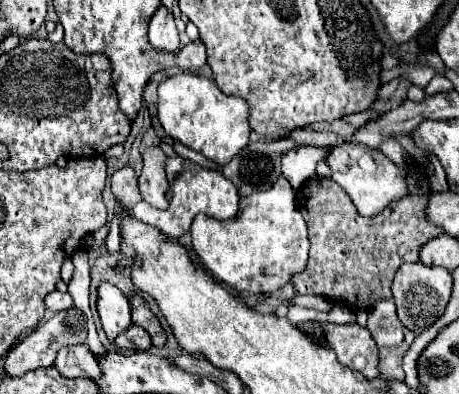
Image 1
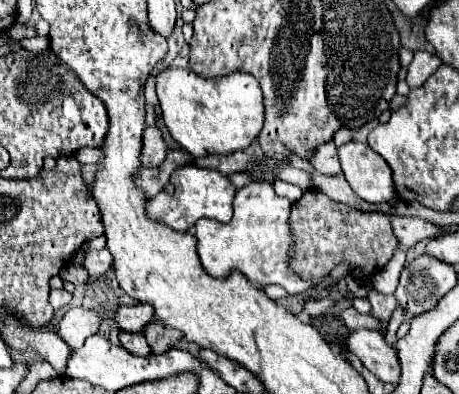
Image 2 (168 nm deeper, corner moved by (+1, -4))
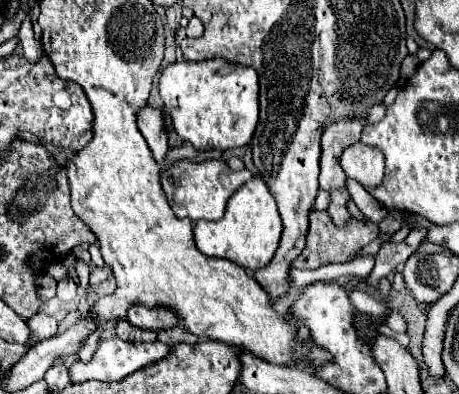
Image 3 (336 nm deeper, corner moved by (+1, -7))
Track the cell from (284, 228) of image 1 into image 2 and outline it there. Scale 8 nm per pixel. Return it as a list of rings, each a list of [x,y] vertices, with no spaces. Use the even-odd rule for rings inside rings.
[[[246,184],[234,196],[234,216],[228,224],[202,218],[194,226],[198,238],[198,256],[202,268],[214,278],[226,278],[232,272],[244,274],[254,286],[280,284],[288,294],[300,294],[310,288],[290,267],[294,234],[290,230],[290,202],[280,198],[270,184]]]

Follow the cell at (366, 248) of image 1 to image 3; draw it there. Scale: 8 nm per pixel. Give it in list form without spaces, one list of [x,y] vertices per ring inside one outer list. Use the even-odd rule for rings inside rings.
[[[314,209],[310,213],[310,229],[308,229],[308,237],[306,237],[306,247],[298,255],[298,259],[292,263],[292,267],[294,269],[318,269],[328,263],[344,263],[344,261],[348,261],[348,257],[356,257],[356,253],[360,249],[364,249],[376,237],[378,237],[378,225],[374,225],[374,223],[362,223],[358,219],[352,219],[348,223],[348,227],[338,231],[330,223],[330,215],[326,215],[326,211]]]

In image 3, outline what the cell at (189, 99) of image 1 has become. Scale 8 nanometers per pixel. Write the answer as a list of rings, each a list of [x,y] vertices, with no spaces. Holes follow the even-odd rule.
[[[206,59],[202,63],[176,61],[168,65],[160,75],[160,97],[164,101],[166,113],[174,121],[176,133],[200,151],[226,151],[234,147],[244,147],[254,135],[258,123],[258,73],[252,67],[230,63],[226,59]]]

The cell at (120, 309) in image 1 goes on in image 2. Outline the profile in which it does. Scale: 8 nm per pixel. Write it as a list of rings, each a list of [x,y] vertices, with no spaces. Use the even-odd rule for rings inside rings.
[[[116,304],[114,308],[114,326],[122,332],[142,332],[142,328],[154,318],[154,308],[148,304],[124,306]]]

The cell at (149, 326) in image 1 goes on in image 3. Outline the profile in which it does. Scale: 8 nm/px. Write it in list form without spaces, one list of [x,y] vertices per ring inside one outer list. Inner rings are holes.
[[[178,325],[178,327],[172,327],[172,329],[160,331],[158,333],[158,341],[166,343],[168,347],[174,347],[178,343],[190,343],[190,345],[194,345],[194,343],[198,343],[198,337],[194,333],[190,333],[190,331],[186,331],[184,325]]]

